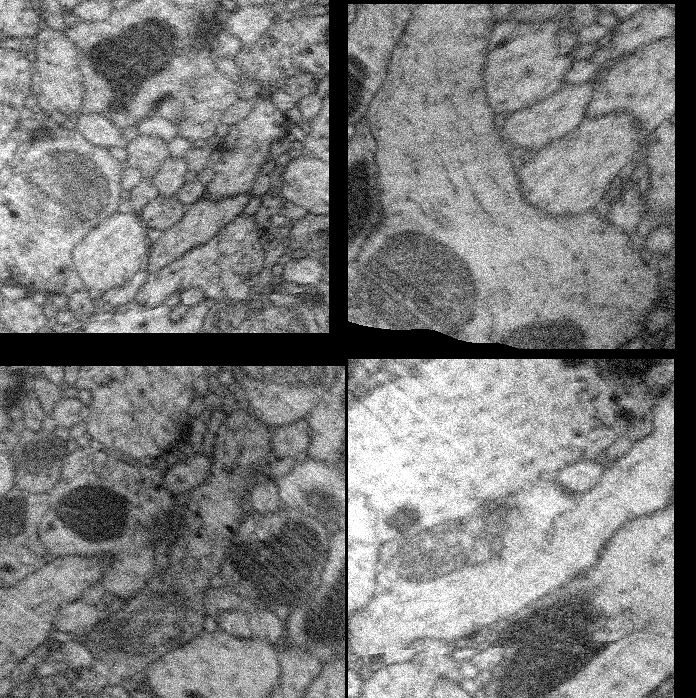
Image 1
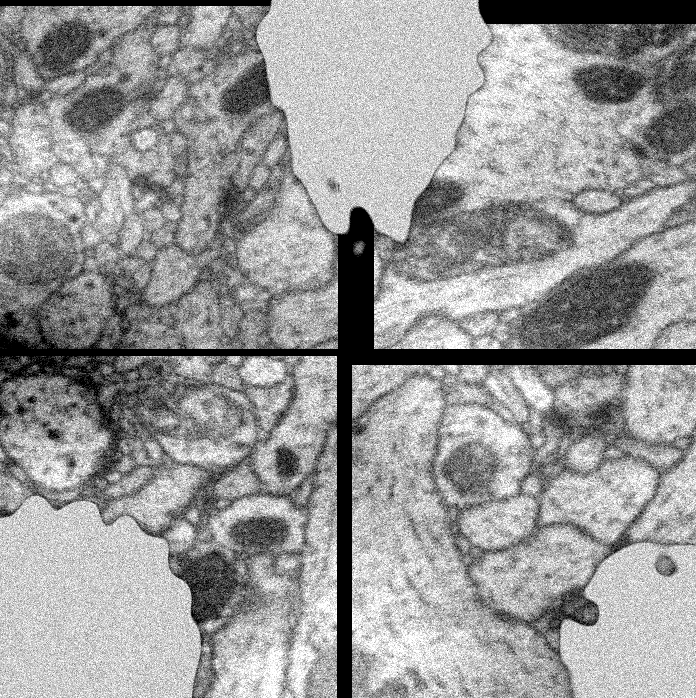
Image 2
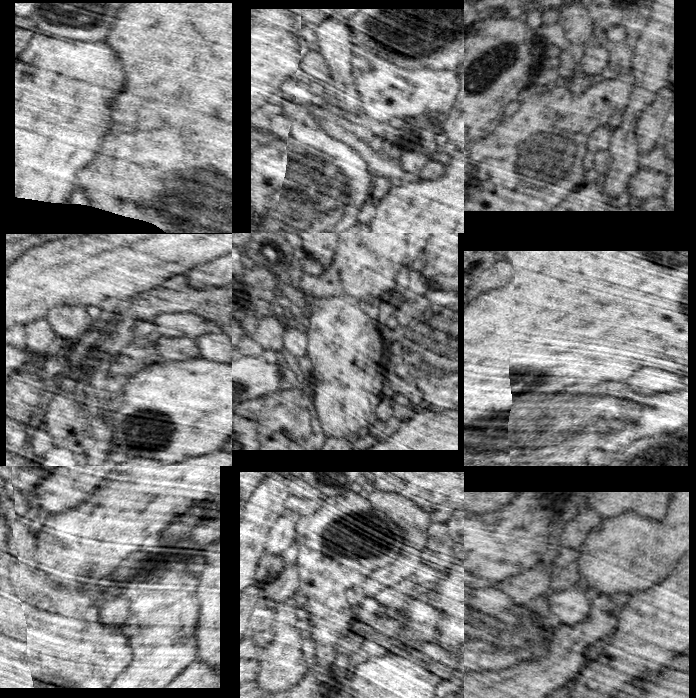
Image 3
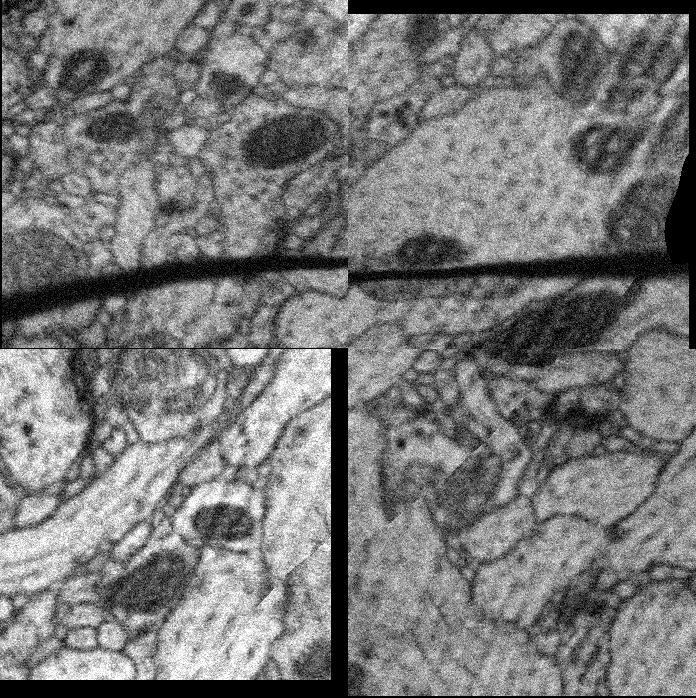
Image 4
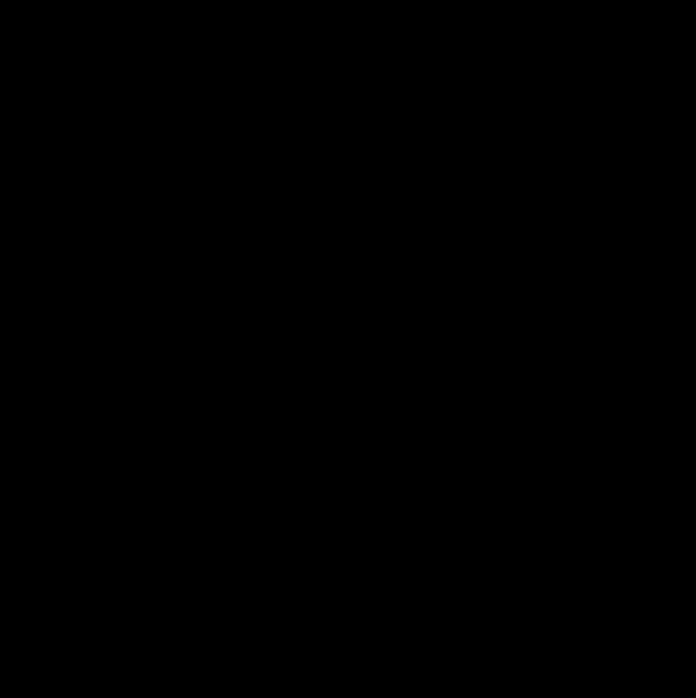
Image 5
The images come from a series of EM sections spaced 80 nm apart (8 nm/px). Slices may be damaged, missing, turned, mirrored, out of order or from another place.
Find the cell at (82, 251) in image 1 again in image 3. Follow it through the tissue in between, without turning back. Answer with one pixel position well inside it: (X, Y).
(371, 250)

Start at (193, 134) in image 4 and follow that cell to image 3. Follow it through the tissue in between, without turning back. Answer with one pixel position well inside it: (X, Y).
(284, 534)

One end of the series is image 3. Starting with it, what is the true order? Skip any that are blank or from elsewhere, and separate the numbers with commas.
3, 4, 2, 1

